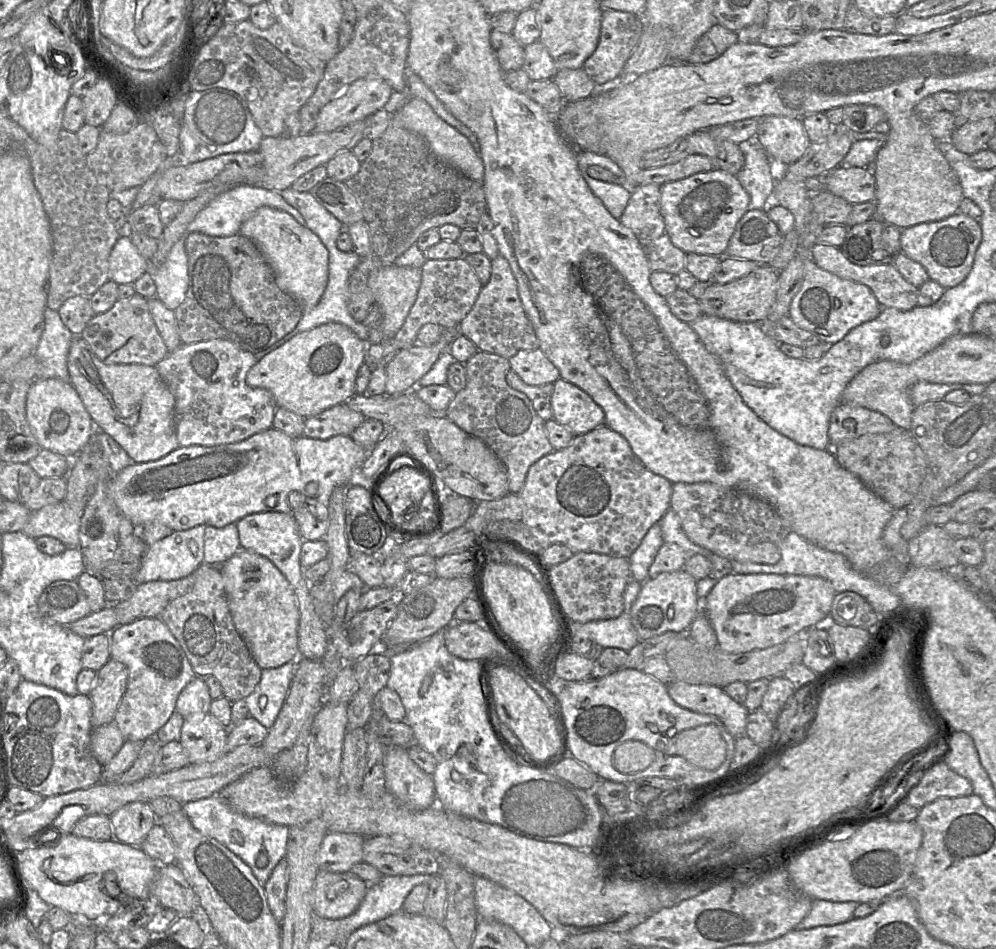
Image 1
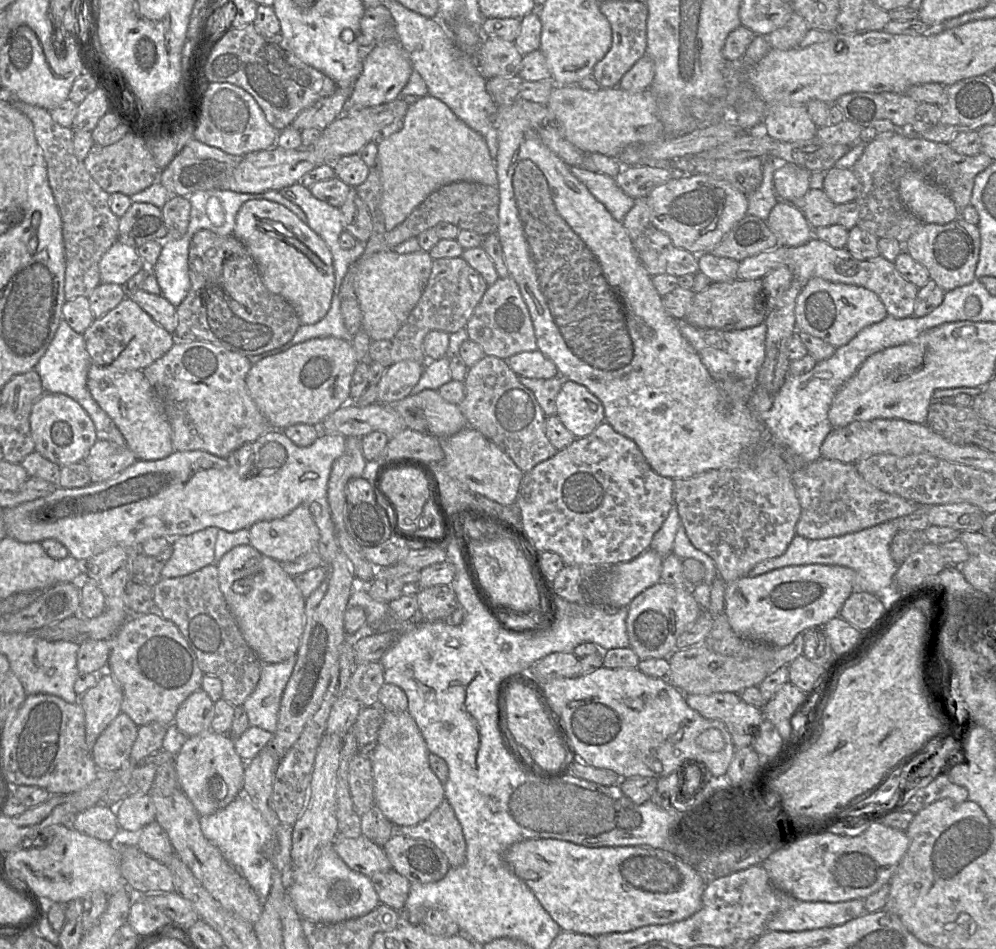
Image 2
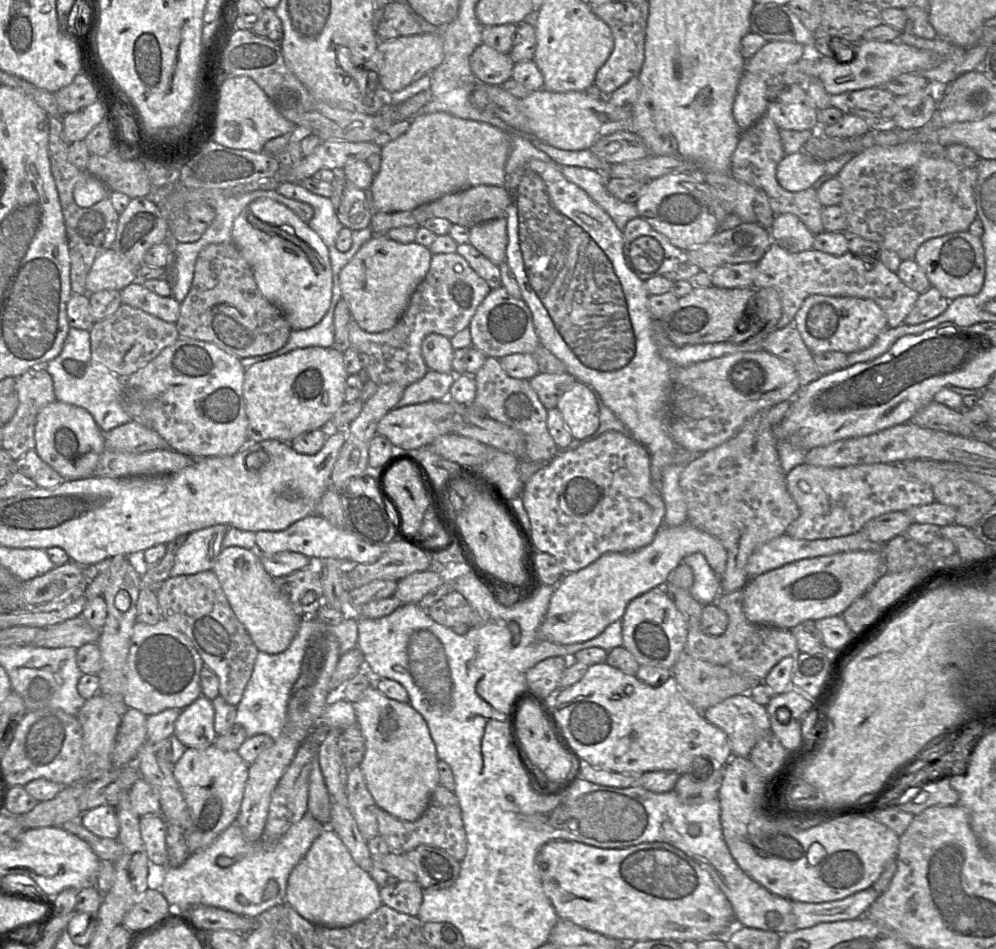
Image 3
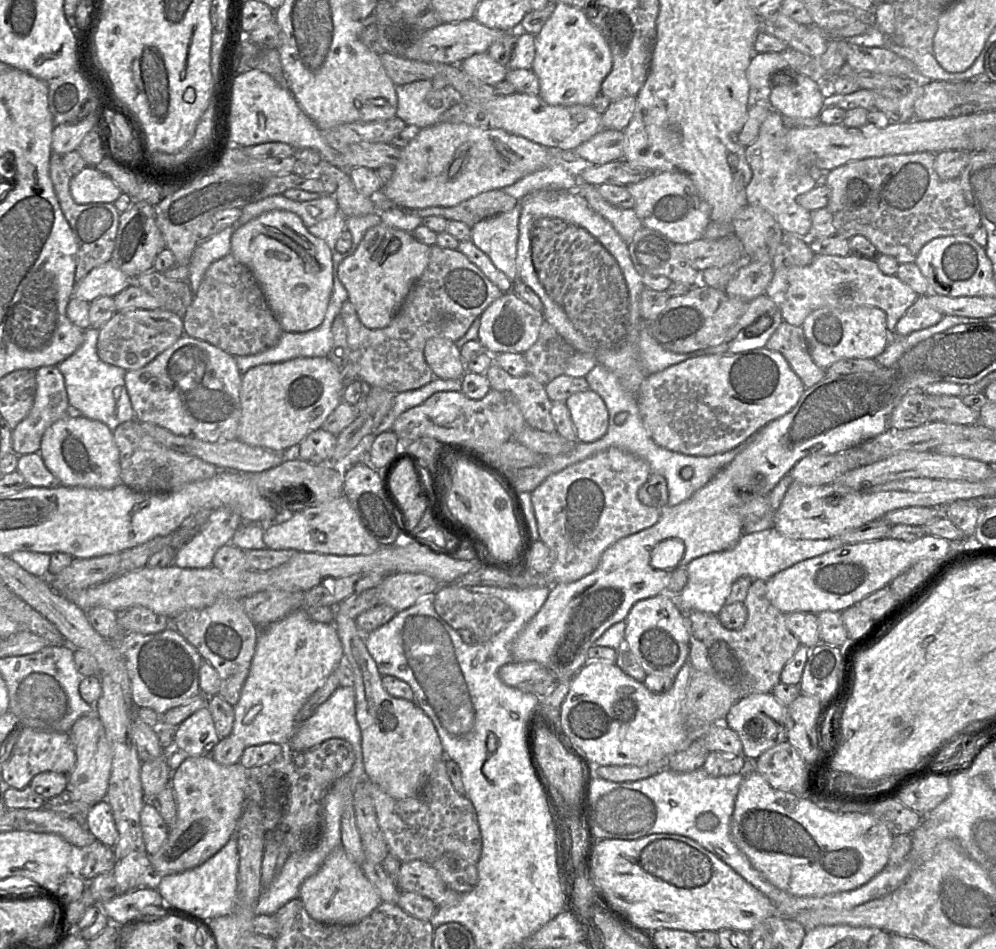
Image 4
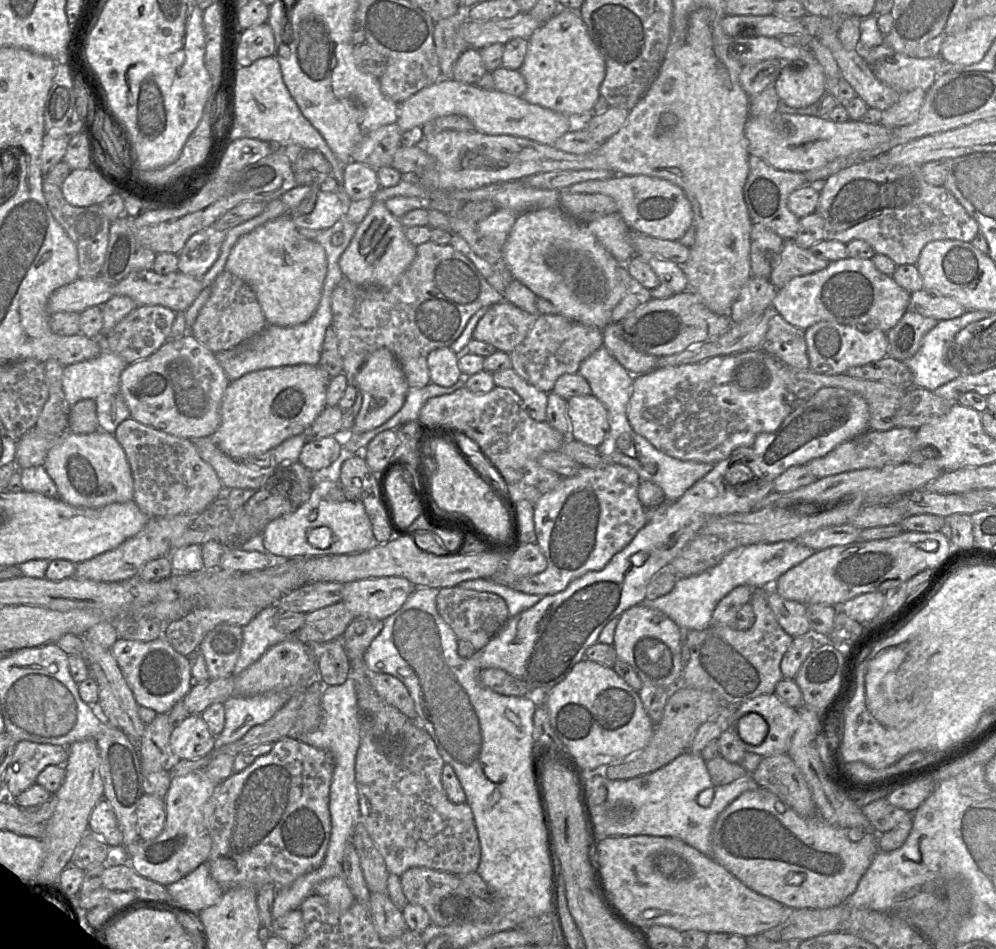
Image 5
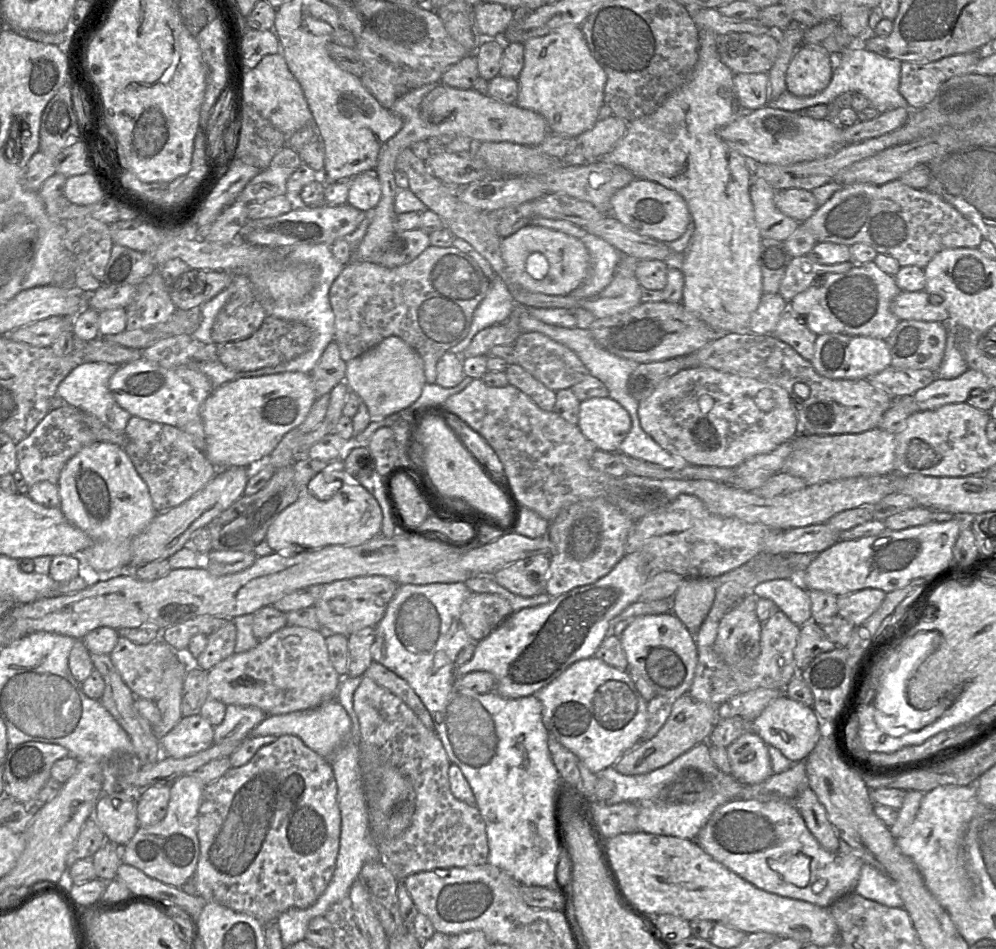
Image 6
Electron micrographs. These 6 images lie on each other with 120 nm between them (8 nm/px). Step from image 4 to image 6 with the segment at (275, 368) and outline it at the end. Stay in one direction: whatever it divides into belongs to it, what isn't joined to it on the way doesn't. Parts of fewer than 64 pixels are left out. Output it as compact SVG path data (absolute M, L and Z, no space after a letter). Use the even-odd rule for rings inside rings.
M282 372L242 377L221 385L203 403L206 458L217 469L256 467L266 461L282 437L304 421L317 397L310 374Z

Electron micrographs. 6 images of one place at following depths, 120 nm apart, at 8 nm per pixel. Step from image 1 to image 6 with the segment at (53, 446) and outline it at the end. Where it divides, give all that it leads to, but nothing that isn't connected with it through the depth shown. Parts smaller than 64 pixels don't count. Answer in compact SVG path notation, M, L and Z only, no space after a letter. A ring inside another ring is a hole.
M97 441L83 447L61 471L60 509L67 520L86 533L92 544L78 556L83 569L98 576L127 571L132 539L157 515L146 482L120 446Z

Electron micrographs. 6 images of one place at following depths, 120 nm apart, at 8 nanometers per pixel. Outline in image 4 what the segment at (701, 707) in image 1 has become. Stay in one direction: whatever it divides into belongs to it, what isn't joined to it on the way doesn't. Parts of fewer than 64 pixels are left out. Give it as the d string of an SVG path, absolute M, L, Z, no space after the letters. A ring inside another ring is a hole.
M772 693L745 696L732 705L724 723L738 735L745 758L756 760L768 749L787 740L786 707Z

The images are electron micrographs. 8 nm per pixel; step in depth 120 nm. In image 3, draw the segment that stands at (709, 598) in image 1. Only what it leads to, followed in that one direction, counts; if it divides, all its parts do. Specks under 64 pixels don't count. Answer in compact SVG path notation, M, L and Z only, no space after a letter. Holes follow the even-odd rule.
M854 551L854 552L841 552L841 553L836 553L833 555L828 555L828 556L819 556L819 557L815 557L815 558L808 558L808 559L802 559L802 560L798 560L798 561L794 561L791 562L789 564L786 564L782 567L767 571L763 574L760 574L758 576L754 576L751 577L749 579L749 581L747 582L747 584L745 585L745 587L743 588L743 611L744 614L746 616L746 618L752 622L752 623L756 623L756 624L761 624L761 625L768 625L768 626L773 626L773 627L777 627L777 628L781 628L781 629L792 629L793 627L795 627L796 625L806 621L806 620L820 620L826 617L830 617L830 616L836 616L836 615L842 615L842 613L860 596L865 595L867 593L867 591L871 588L871 586L879 579L879 577L881 575L883 575L884 573L891 573L891 572L885 572L885 563L883 561L882 555L880 552L872 552L872 551Z

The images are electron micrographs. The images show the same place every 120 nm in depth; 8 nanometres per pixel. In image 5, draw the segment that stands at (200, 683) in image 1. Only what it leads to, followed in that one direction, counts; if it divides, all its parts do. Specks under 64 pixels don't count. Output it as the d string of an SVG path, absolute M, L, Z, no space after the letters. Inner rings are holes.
M190 715L175 727L170 736L170 751L174 758L194 760L210 754L217 746L201 715Z

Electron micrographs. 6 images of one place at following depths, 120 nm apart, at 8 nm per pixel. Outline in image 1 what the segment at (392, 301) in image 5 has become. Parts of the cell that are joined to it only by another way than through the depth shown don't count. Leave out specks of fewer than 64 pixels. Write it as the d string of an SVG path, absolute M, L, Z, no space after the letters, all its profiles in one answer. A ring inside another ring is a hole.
M463 257L461 258L456 258L456 259L427 259L425 261L425 263L423 264L422 268L422 281L421 281L421 285L417 294L417 298L415 300L415 303L413 304L413 306L411 307L409 314L407 315L405 322L403 323L402 327L400 328L400 330L396 333L396 335L394 336L394 338L392 340L386 340L386 341L392 341L394 343L394 347L398 350L401 349L405 349L405 348L409 348L415 344L417 344L417 334L419 332L419 330L421 329L421 327L427 323L434 323L434 324L438 324L441 327L443 327L443 329L459 329L459 324L460 322L463 320L463 318L467 315L467 313L472 309L474 303L477 300L477 297L483 287L483 284L481 283L479 277L477 276L477 274L475 273L475 271L472 269L472 267L470 266L470 264L466 261L466 259Z

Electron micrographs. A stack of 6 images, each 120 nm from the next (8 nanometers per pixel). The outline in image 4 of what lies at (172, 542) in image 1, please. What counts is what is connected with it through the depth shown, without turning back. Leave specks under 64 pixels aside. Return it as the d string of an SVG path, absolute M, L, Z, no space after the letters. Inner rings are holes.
M230 508L213 511L206 526L175 555L174 565L180 568L208 568L212 566L215 553L230 543L242 518Z

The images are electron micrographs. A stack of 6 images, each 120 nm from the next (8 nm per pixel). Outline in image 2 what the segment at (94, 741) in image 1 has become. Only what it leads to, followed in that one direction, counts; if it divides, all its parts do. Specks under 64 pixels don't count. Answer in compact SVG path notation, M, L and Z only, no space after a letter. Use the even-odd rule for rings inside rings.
M120 713L99 735L91 747L91 754L101 771L116 771L130 760L138 726L129 716Z

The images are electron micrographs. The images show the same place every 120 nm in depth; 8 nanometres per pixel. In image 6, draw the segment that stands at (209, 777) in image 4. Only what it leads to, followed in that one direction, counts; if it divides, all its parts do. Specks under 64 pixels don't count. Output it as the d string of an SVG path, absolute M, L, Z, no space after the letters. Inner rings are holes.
M194 775L177 779L170 786L170 801L166 816L155 825L138 828L131 840L121 848L122 863L177 888L190 881L196 871L200 855L197 828L204 787Z

